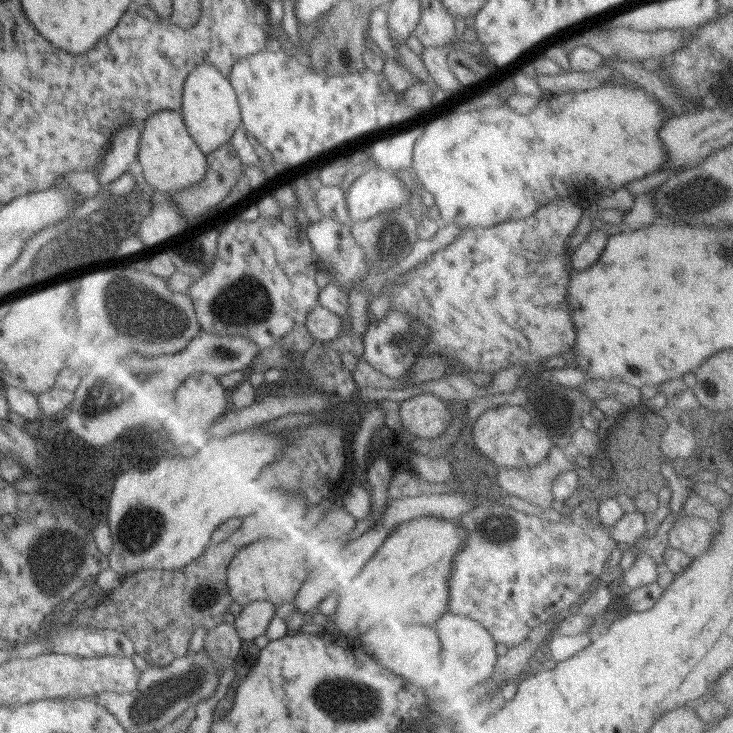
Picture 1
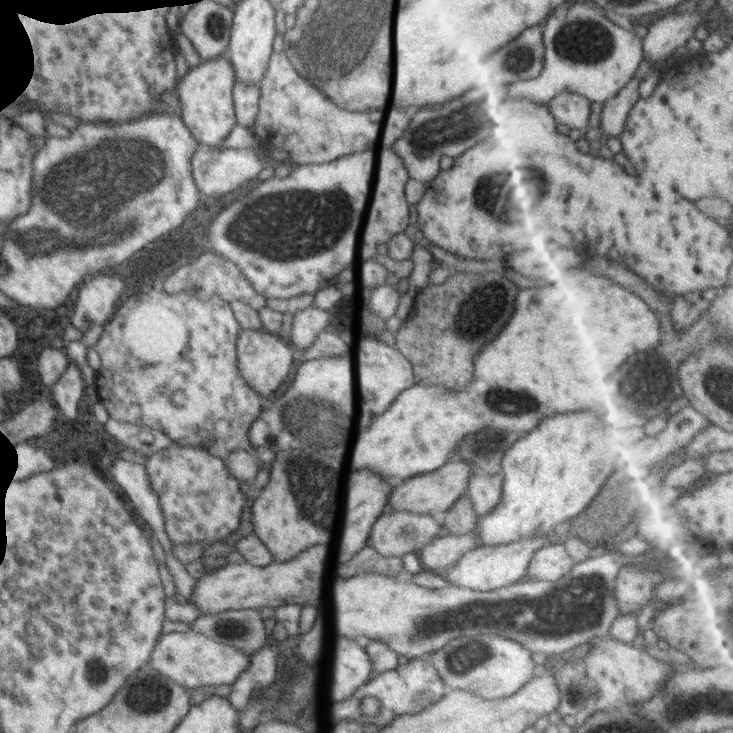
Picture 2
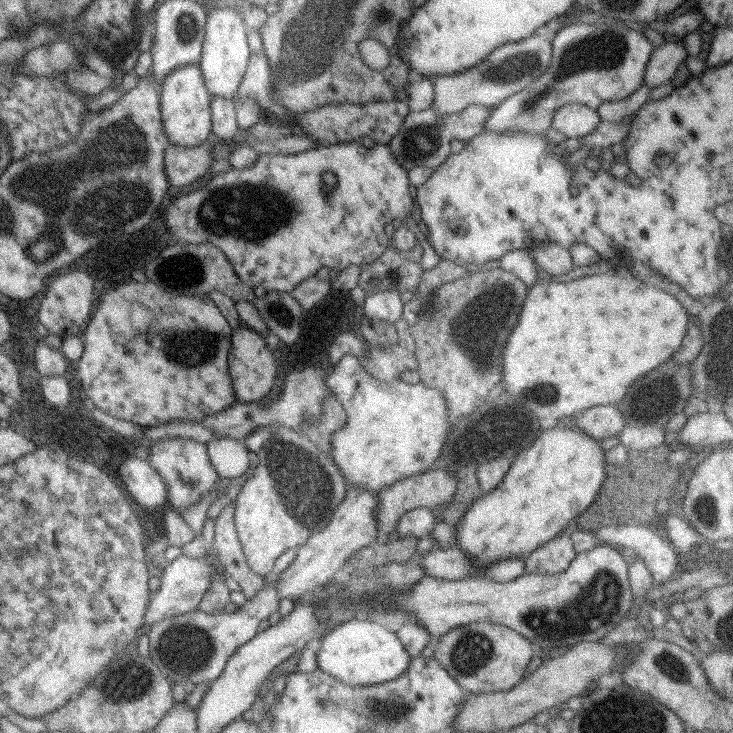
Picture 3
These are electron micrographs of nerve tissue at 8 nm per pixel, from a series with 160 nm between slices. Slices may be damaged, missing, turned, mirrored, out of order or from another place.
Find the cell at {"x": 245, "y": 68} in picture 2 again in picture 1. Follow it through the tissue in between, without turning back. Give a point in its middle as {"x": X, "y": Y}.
{"x": 210, "y": 110}

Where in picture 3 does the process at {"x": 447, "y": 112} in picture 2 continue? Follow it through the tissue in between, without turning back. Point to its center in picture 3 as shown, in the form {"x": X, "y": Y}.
{"x": 424, "y": 141}

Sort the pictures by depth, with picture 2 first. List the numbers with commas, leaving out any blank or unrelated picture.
2, 3, 1

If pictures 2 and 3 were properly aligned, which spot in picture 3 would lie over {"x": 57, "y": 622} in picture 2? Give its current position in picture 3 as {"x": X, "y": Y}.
{"x": 46, "y": 613}

